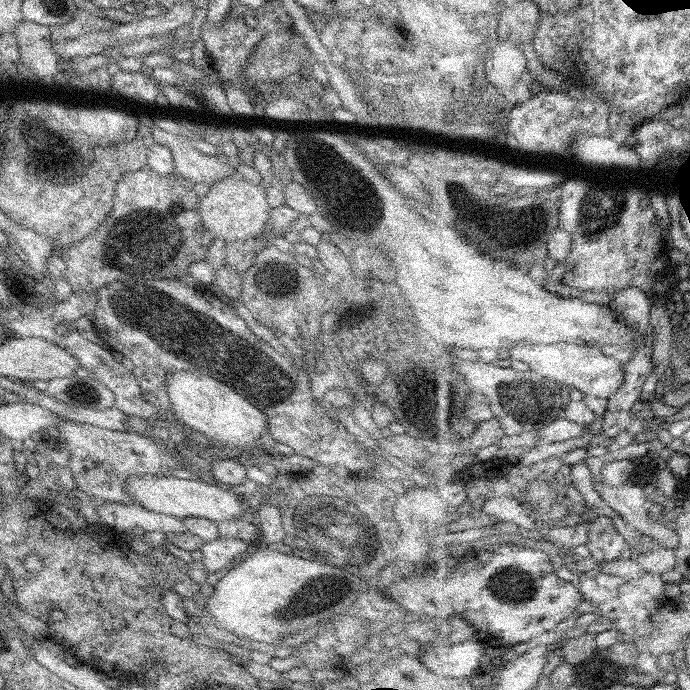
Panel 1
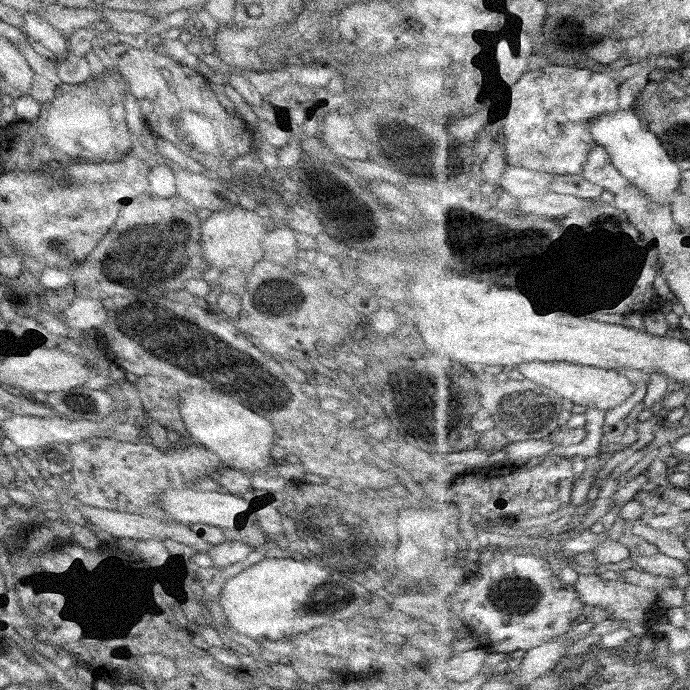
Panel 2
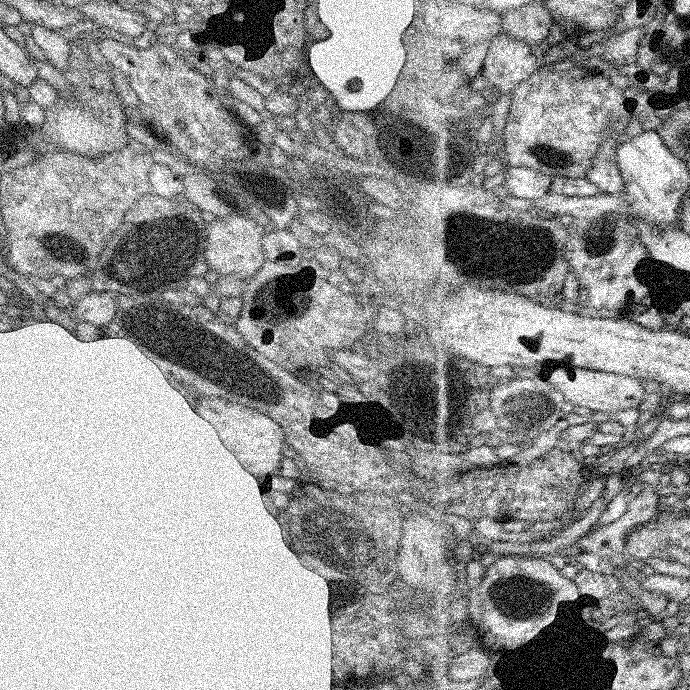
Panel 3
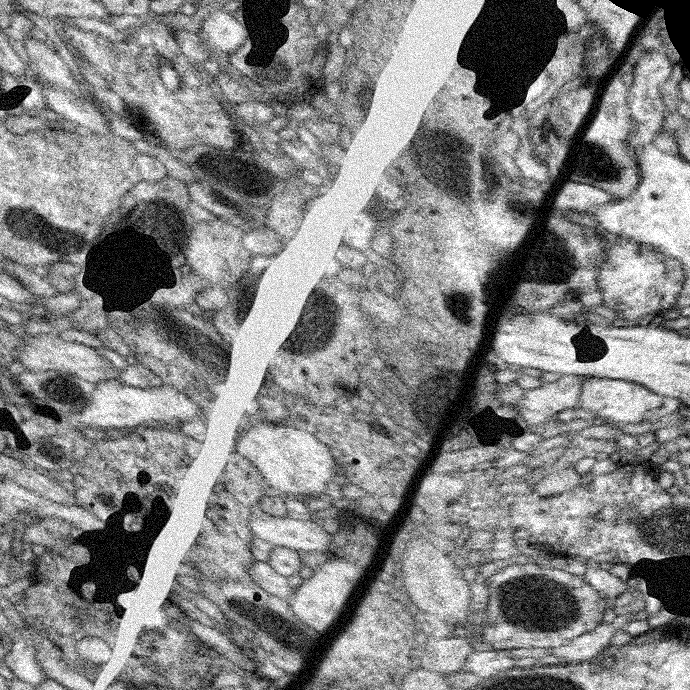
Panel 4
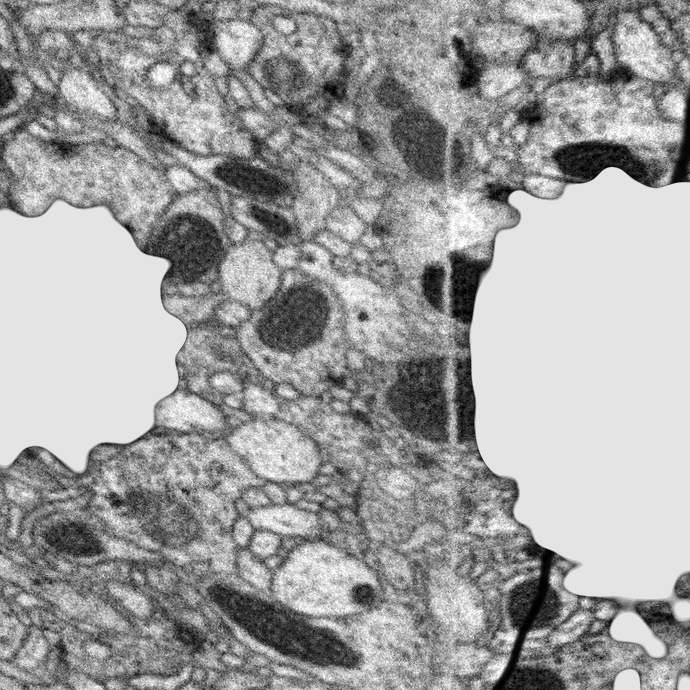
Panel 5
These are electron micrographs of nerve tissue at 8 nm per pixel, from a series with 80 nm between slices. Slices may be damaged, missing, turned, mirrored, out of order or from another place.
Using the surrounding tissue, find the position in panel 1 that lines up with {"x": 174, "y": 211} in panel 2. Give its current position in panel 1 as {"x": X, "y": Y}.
{"x": 176, "y": 190}

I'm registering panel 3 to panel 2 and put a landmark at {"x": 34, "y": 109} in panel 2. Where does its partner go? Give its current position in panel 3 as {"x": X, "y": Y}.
{"x": 34, "y": 109}

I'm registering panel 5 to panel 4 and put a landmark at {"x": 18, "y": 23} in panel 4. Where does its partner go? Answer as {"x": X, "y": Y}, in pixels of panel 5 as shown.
{"x": 44, "y": 35}

